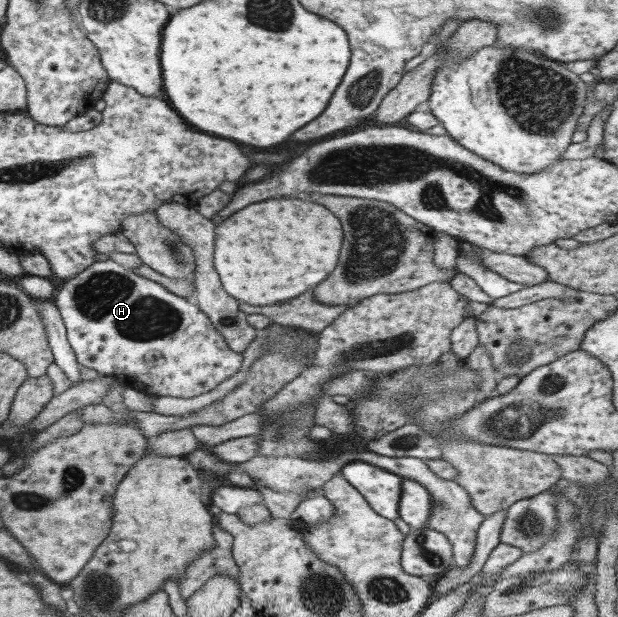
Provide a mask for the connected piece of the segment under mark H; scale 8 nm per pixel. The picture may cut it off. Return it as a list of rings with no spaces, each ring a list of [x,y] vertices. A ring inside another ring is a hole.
[[[111,259],[93,262],[85,270],[56,286],[51,300],[60,312],[67,342],[80,366],[98,374],[111,376],[117,383],[134,388],[148,396],[189,398],[215,388],[233,376],[243,357],[233,352],[213,328],[208,316],[184,298],[167,292],[161,284],[137,276],[131,269]]]

